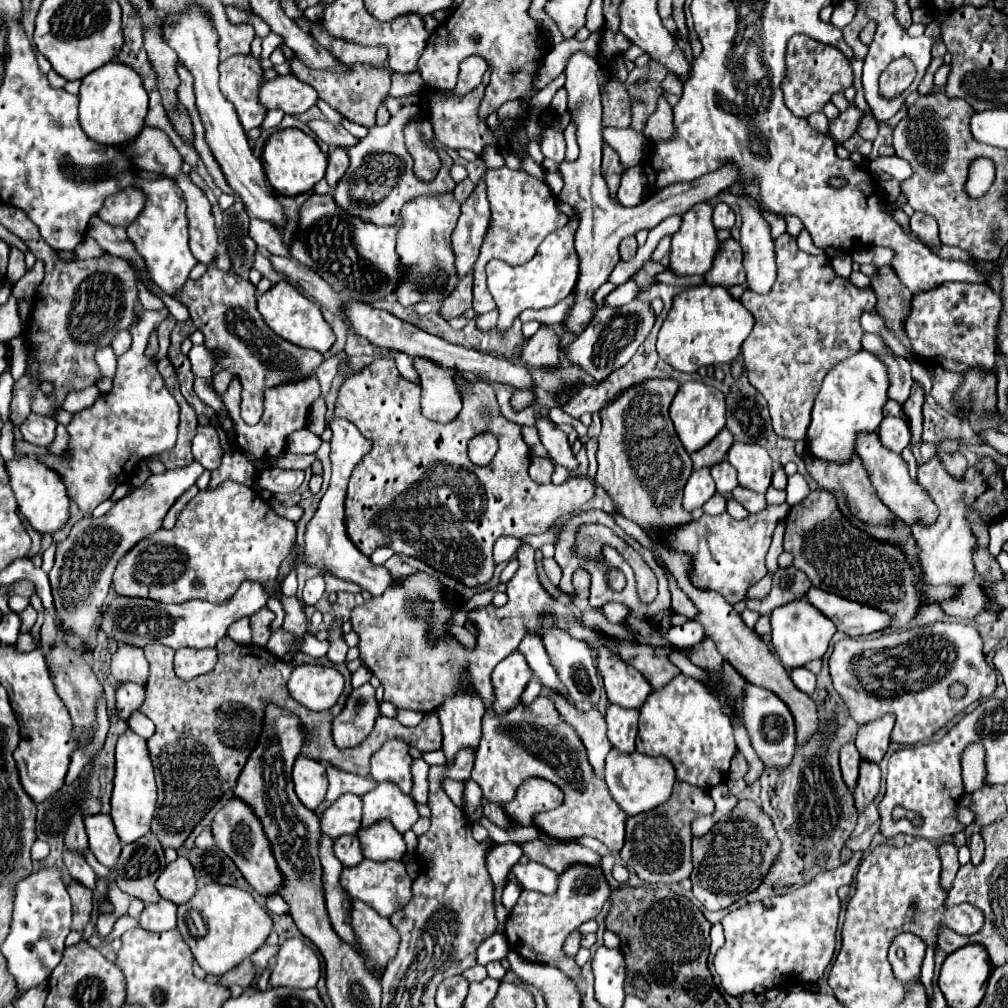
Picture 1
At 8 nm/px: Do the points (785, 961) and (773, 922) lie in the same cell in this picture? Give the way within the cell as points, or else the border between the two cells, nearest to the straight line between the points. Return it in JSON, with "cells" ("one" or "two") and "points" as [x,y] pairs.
{"cells":"one","points":[[786,962],[793,952],[784,946]]}

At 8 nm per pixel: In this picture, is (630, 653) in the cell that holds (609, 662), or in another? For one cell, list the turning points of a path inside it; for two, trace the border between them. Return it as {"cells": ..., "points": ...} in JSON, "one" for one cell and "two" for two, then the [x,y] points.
{"cells":"two","points":[[602,645],[610,647],[626,664],[630,664],[638,672],[641,672],[653,690]]}

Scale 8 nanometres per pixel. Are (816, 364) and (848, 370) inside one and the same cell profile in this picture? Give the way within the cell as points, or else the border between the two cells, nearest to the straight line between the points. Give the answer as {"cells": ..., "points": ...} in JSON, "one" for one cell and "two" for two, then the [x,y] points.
{"cells":"two","points":[[814,404],[817,393],[821,390],[821,385],[828,372],[831,372],[834,366],[843,362],[846,358],[854,356],[854,354],[863,350]]}

